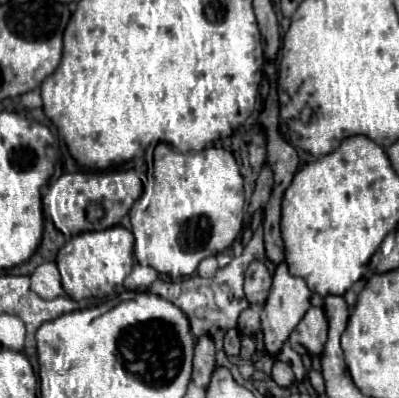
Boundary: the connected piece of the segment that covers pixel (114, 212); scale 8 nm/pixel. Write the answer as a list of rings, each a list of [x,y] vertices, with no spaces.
[[[86,171],[86,173],[64,173],[58,181],[50,183],[42,197],[44,215],[50,217],[66,238],[82,231],[100,231],[120,223],[120,219],[130,211],[132,203],[142,195],[142,181],[134,171]]]

